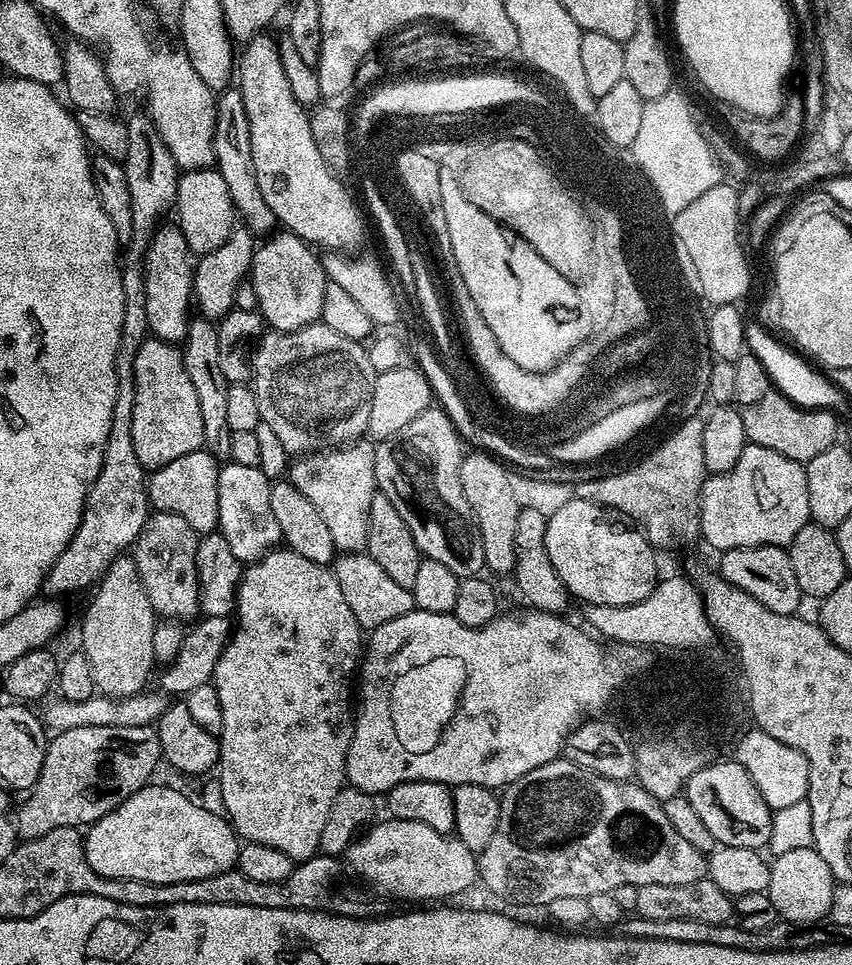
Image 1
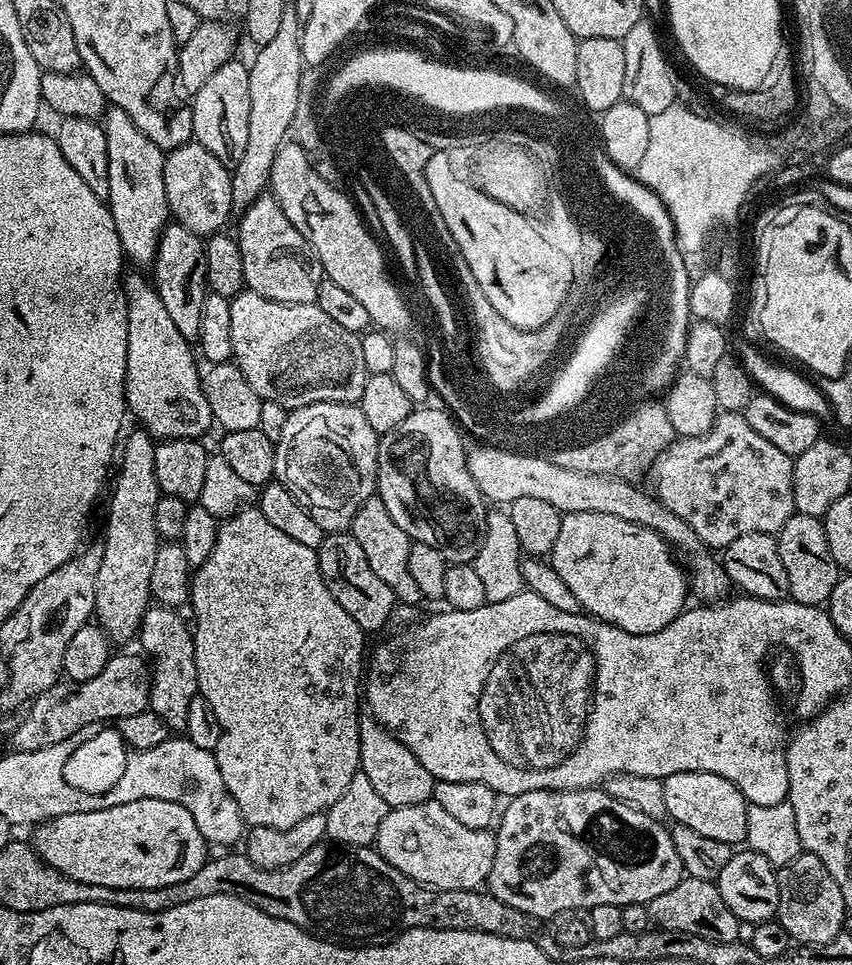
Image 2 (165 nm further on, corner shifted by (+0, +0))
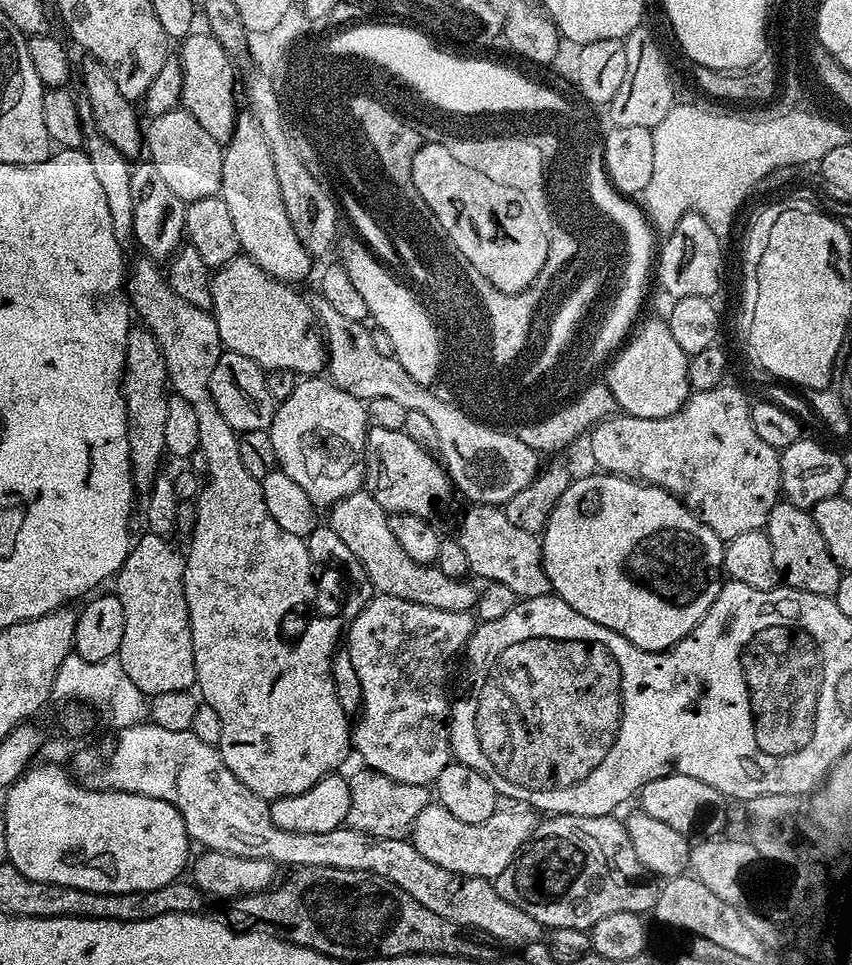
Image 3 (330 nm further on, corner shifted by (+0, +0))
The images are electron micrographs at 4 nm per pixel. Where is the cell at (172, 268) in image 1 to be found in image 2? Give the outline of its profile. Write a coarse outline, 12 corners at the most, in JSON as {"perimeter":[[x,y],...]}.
{"perimeter":[[109,107],[106,203],[125,257],[148,266],[170,222],[166,152]]}

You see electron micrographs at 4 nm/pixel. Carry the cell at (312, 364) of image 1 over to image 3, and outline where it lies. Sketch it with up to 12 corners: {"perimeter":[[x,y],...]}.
{"perimeter":[[243,254],[215,269],[227,351],[268,372],[325,371],[311,303]]}

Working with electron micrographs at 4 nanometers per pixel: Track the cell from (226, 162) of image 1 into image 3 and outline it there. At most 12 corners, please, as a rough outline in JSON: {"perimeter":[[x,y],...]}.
{"perimeter":[[204,30],[179,41],[182,107],[221,146],[236,131],[233,57]]}

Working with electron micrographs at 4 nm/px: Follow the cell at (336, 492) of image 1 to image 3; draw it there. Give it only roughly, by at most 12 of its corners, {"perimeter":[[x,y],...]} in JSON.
{"perimeter":[[327,378],[276,404],[279,471],[317,506],[365,487],[365,401]]}

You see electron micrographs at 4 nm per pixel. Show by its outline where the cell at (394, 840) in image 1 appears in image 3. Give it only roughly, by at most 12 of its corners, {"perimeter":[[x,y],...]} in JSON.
{"perimeter":[[439,802],[410,842],[442,870],[492,880],[530,838],[532,810],[461,822]]}

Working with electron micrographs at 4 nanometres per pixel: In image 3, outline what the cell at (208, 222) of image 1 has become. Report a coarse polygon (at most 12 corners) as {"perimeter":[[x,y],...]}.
{"perimeter":[[177,106],[146,156],[185,202],[220,191],[224,149]]}

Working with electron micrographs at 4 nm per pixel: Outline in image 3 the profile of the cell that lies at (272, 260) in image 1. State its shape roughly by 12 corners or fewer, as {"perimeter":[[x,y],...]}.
{"perimeter":[[251,111],[223,149],[219,195],[241,253],[299,285],[314,257],[290,226]]}

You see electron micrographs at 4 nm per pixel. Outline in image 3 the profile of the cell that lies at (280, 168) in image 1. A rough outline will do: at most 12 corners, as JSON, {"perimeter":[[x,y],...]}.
{"perimeter":[[361,239],[338,263],[414,382],[431,385],[436,327],[425,301]]}

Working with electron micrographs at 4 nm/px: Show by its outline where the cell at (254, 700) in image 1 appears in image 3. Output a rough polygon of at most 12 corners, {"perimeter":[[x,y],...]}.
{"perimeter":[[126,295],[208,471],[184,556],[222,762],[269,802],[350,756],[342,624],[210,394],[216,319]]}

